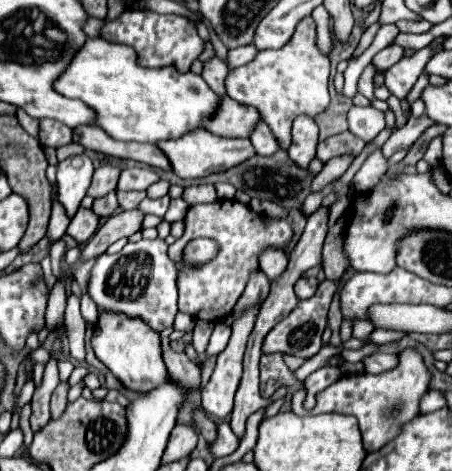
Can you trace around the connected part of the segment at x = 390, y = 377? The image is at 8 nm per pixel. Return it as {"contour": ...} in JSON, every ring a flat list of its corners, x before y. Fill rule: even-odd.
{"contour":[[404,348,398,354,396,368,382,372,382,374,342,374,334,384,326,390,316,394,316,406,306,408,306,390,298,390,292,396,292,412,306,416,306,414,326,414,326,412,340,412,358,418,358,426,364,440,366,452,382,450,390,440,394,440,406,424,410,424,416,416,420,416,420,400,430,390,432,372,424,364,424,356,416,348]]}

